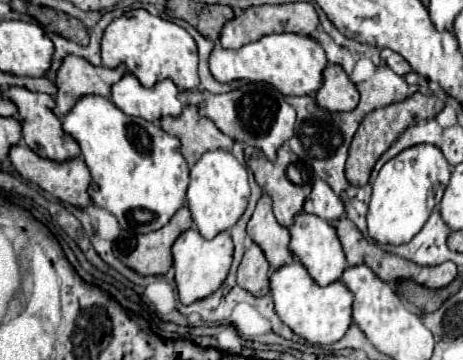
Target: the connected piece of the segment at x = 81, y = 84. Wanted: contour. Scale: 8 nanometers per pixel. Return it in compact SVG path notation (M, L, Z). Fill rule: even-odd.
M68 56L64 58L58 76L56 76L56 116L66 116L74 104L88 94L98 94L104 98L110 98L112 84L116 84L126 74L124 66L118 68L106 68L106 66L92 66L90 62L84 62L80 56Z

